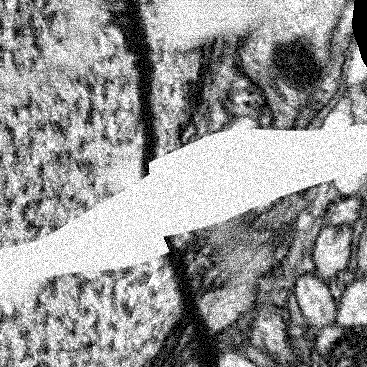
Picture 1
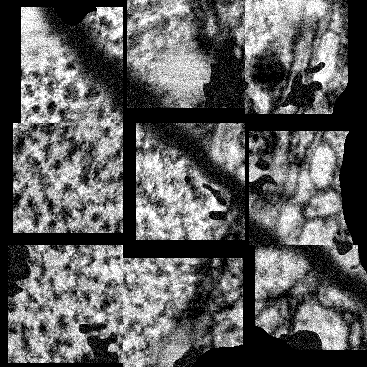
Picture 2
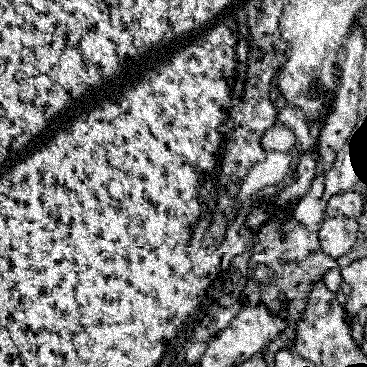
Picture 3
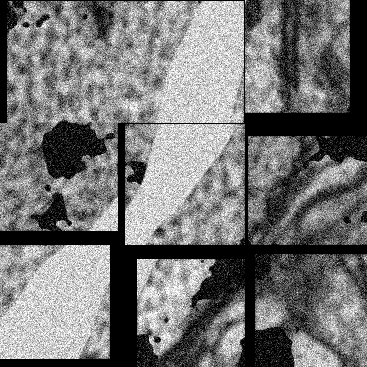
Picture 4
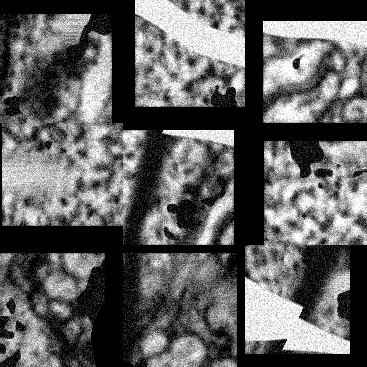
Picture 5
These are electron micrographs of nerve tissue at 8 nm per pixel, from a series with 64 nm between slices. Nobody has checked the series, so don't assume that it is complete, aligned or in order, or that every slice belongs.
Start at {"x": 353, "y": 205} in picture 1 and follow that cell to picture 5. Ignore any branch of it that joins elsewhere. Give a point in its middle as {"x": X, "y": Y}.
{"x": 360, "y": 107}

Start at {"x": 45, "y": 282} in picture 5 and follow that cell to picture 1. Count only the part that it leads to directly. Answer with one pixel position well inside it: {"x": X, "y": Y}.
{"x": 314, "y": 296}

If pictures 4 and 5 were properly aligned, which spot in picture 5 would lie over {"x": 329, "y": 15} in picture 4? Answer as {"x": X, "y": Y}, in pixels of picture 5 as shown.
{"x": 46, "y": 24}

